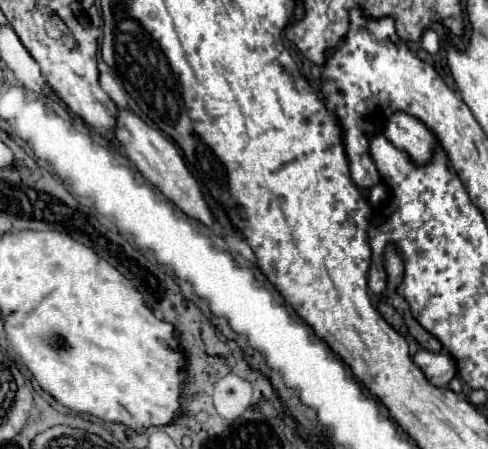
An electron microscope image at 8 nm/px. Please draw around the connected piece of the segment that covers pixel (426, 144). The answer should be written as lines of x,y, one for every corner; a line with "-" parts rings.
392,113
384,127
384,137
400,151
408,151
416,163
428,163
432,143
436,143
432,131
408,113

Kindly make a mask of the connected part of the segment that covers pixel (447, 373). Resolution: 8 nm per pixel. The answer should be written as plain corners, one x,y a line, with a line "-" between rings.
420,349
414,355
414,363
422,369
426,379
436,387
446,387
448,381
456,375
456,363
446,353
432,353
432,351

